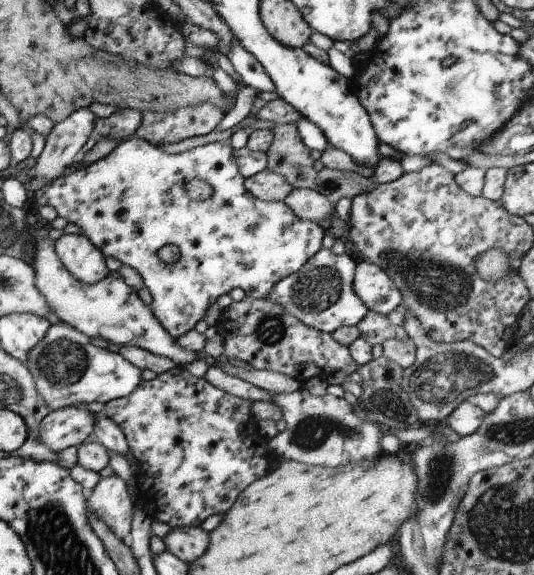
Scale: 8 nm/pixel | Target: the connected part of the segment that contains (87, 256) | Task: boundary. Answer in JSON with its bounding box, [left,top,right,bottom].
[54,233,110,284]

